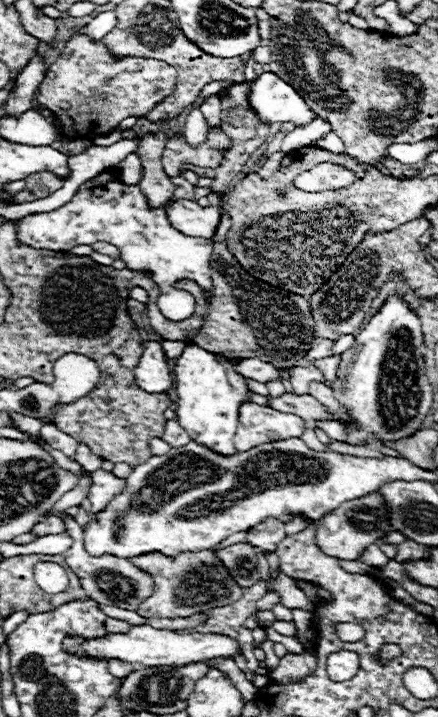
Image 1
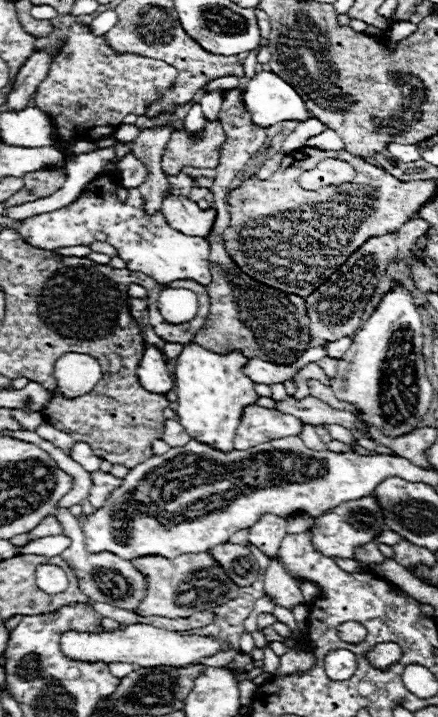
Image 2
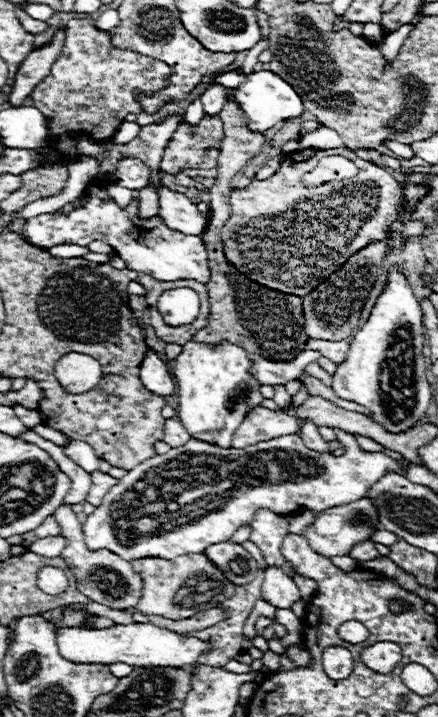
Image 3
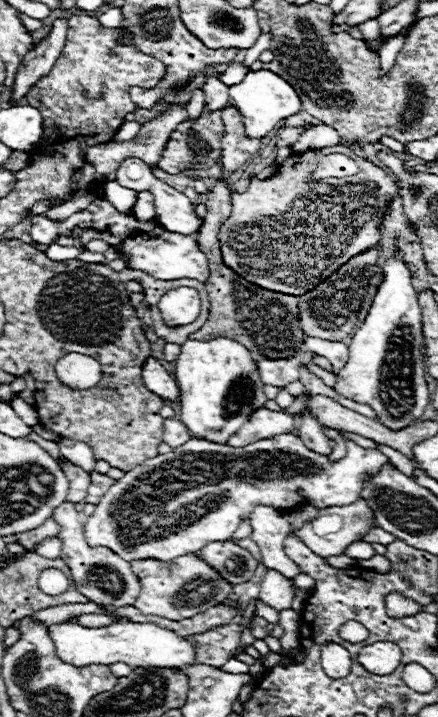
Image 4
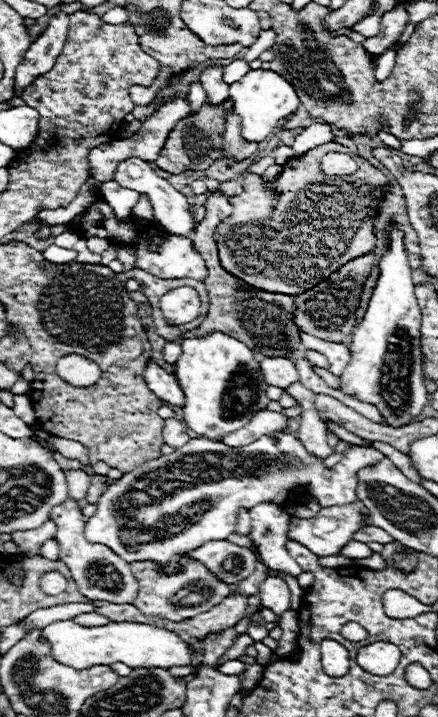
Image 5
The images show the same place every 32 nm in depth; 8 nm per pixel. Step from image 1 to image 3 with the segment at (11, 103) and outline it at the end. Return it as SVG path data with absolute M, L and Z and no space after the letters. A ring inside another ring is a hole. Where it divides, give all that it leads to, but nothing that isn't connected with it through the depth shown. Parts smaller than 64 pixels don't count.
M58 28L54 32L50 44L34 48L32 54L28 54L28 58L24 58L24 62L20 64L20 70L16 74L12 94L8 98L8 102L12 106L22 106L22 102L30 96L34 86L40 82L40 78L44 78L50 72L52 64L60 56L62 46L64 46L64 30Z

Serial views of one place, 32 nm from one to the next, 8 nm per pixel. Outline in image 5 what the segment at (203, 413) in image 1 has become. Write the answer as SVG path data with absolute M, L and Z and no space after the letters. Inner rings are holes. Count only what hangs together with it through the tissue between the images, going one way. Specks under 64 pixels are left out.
M212 332L202 338L186 338L174 376L186 396L182 410L184 422L198 436L212 440L220 440L224 434L242 428L256 410L268 408L270 402L266 396L268 384L260 374L260 362L254 350L228 334Z

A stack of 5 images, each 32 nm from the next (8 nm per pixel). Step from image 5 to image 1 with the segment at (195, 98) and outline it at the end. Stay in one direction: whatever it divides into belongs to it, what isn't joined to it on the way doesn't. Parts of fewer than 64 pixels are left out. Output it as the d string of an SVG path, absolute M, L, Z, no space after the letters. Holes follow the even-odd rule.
M198 106L192 108L192 112L188 114L186 124L184 124L186 140L188 140L192 146L204 142L204 138L206 138L206 130L208 130L208 126L206 126L206 120L204 120L200 108L198 108Z

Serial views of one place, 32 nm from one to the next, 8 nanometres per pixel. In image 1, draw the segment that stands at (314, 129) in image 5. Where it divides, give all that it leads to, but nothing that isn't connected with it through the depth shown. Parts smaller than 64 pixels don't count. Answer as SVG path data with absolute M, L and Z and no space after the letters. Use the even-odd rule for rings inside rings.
M333 131L328 132L324 138L320 138L320 148L326 148L326 150L336 152L336 154L344 152L344 144L342 144L342 140L340 140Z

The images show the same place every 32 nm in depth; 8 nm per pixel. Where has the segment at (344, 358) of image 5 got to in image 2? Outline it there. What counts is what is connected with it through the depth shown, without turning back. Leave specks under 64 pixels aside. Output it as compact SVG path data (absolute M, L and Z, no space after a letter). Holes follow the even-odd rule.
M340 338L340 340L336 340L336 342L324 342L322 346L324 346L326 354L336 360L336 358L342 358L342 356L344 356L344 352L350 348L350 344L352 344L350 338Z

